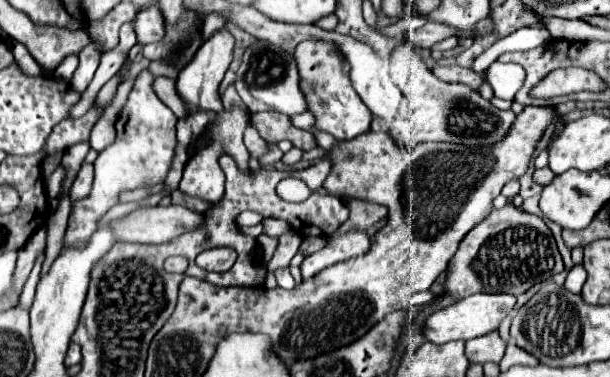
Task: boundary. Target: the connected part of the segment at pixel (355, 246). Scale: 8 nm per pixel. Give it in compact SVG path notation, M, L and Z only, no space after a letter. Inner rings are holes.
M352 228L340 236L328 236L326 246L322 250L304 258L304 262L300 266L302 278L308 280L332 264L338 264L338 262L344 262L348 258L368 252L368 248L370 248L370 240L368 240L366 232L362 232L358 228Z

